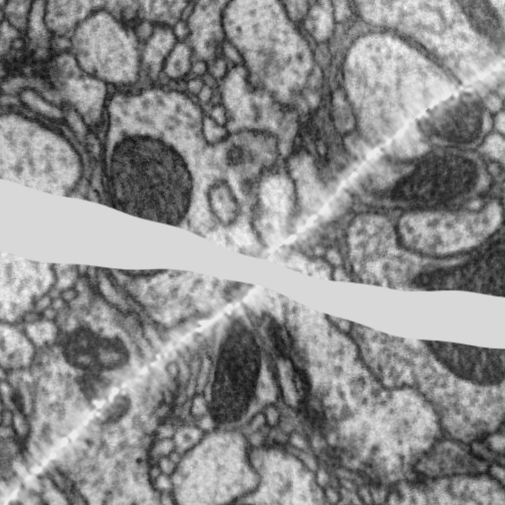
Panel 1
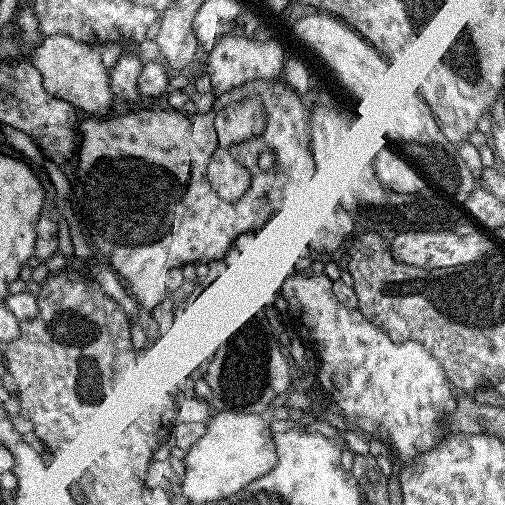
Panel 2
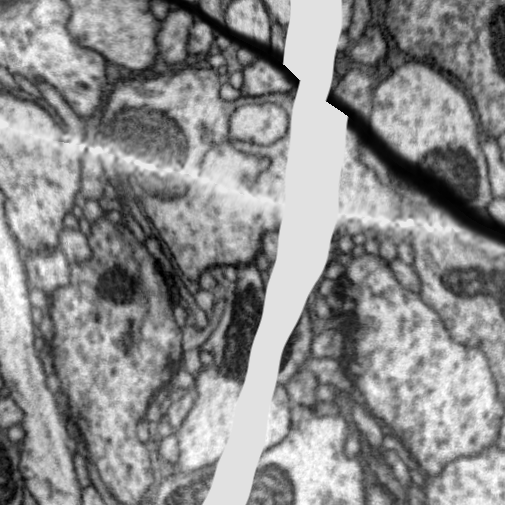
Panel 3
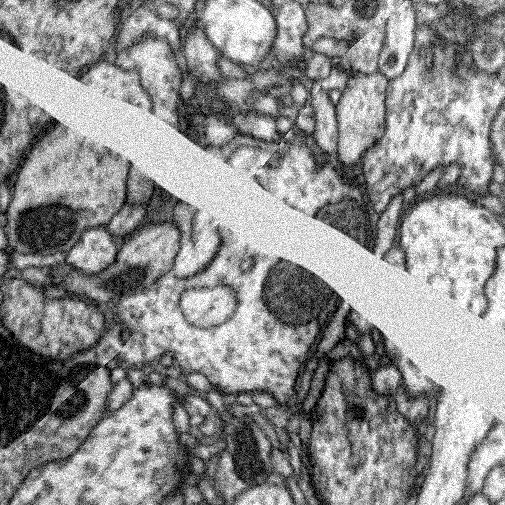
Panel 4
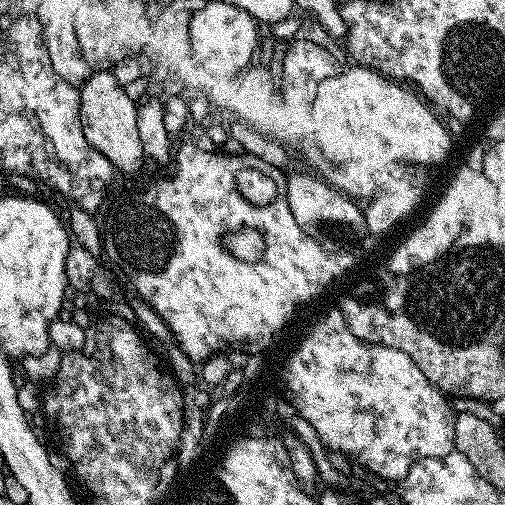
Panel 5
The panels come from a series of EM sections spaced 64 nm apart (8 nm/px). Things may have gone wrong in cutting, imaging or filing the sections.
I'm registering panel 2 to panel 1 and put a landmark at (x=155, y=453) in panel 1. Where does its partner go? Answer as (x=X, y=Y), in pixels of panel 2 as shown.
(x=151, y=473)

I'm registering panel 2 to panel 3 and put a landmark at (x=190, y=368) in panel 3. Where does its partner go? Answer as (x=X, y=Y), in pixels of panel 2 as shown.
(x=191, y=395)

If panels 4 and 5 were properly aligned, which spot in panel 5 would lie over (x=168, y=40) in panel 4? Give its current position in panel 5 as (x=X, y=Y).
(x=285, y=59)

